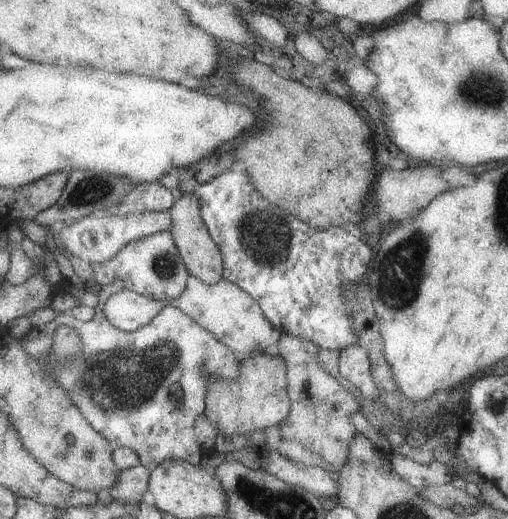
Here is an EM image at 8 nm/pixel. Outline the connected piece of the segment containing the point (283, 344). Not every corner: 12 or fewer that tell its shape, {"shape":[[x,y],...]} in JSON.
{"shape":[[280,333],[289,414],[265,449],[335,472],[358,432],[355,396],[317,364],[319,347]]}

